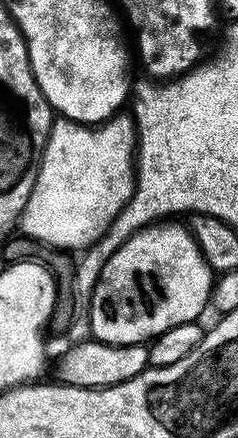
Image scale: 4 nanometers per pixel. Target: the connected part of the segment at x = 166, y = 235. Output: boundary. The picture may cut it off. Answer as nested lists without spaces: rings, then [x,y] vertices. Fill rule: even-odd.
[[[153,223],[133,233],[102,267],[102,275],[94,287],[90,307],[92,337],[103,345],[139,345],[160,337],[170,327],[190,323],[199,318],[199,313],[209,308],[212,295],[214,271],[198,247],[191,228],[172,223]]]

